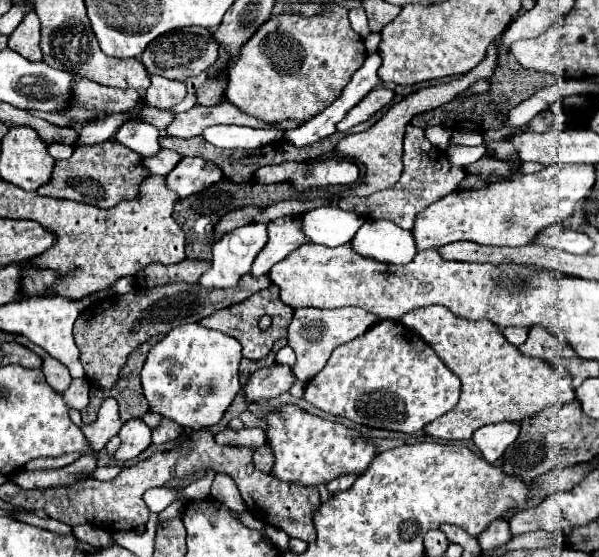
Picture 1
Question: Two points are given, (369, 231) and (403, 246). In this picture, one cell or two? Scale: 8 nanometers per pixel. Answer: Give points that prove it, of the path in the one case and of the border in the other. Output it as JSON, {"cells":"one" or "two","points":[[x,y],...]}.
{"cells":"one","points":[[400,249]]}

